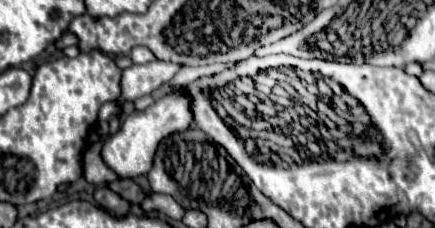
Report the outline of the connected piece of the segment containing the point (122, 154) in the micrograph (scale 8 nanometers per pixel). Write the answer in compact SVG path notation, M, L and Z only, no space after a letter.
M183 91L169 93L161 99L155 99L155 103L145 111L133 111L131 115L127 115L117 133L105 135L101 157L105 165L117 173L119 179L127 179L127 177L135 179L147 175L151 169L151 161L155 157L155 149L159 147L159 141L163 141L171 133L185 131L191 125L191 121L193 115L189 109L189 99L183 95Z

